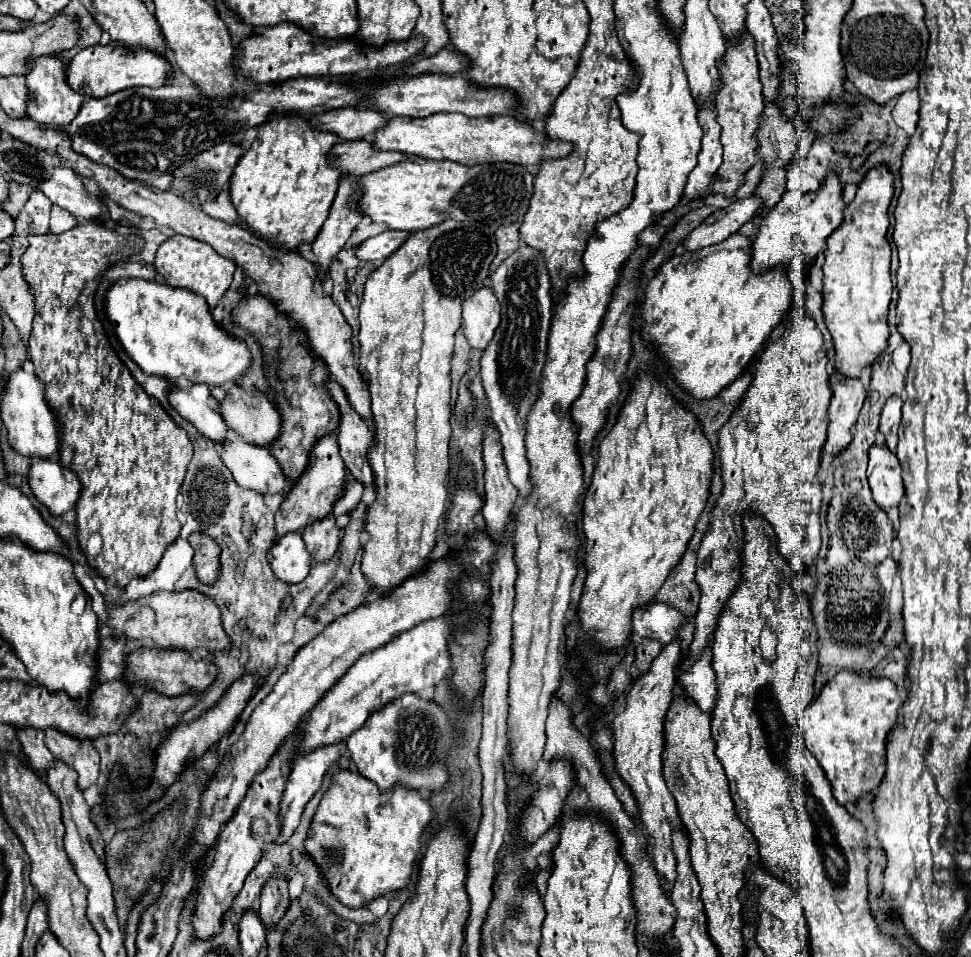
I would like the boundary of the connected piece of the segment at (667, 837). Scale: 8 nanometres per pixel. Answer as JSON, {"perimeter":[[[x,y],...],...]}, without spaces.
{"perimeter":[[[670,643],[668,647],[664,647],[664,649],[660,651],[660,655],[656,657],[656,661],[652,661],[652,665],[650,665],[648,673],[644,673],[644,675],[638,675],[638,679],[634,681],[634,685],[628,689],[628,693],[626,693],[626,709],[624,709],[624,713],[618,713],[618,715],[614,717],[614,721],[612,721],[612,735],[614,735],[614,751],[612,751],[612,755],[614,755],[614,769],[616,769],[616,773],[620,773],[620,779],[624,779],[624,783],[630,787],[630,791],[632,791],[634,799],[638,801],[638,817],[640,817],[640,823],[644,825],[644,829],[646,829],[646,831],[648,831],[648,835],[652,837],[652,863],[654,863],[654,869],[656,869],[656,873],[658,873],[658,875],[662,875],[662,877],[664,877],[664,881],[666,881],[668,885],[672,885],[672,883],[674,883],[674,877],[676,877],[676,857],[674,857],[674,853],[672,853],[672,833],[674,833],[674,829],[682,829],[682,831],[686,833],[686,829],[684,829],[684,825],[682,825],[682,821],[680,821],[680,817],[678,817],[678,809],[676,809],[674,797],[670,795],[670,791],[668,791],[668,787],[666,787],[666,781],[664,781],[664,775],[662,775],[664,717],[666,717],[666,711],[668,711],[668,707],[670,707],[672,699],[674,699],[674,685],[676,685],[676,665],[678,665],[678,661],[680,661],[680,645],[678,645],[678,643]]]}

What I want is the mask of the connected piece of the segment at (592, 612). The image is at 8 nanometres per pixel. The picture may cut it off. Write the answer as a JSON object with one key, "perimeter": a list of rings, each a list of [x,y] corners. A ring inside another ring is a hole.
{"perimeter":[[[652,373],[640,375],[616,425],[598,445],[598,461],[584,499],[582,529],[586,537],[586,579],[578,603],[578,619],[584,639],[594,641],[600,651],[616,651],[628,645],[634,609],[654,601],[654,593],[684,555],[698,515],[708,499],[712,461],[712,447],[702,433],[700,421],[678,405]]]}

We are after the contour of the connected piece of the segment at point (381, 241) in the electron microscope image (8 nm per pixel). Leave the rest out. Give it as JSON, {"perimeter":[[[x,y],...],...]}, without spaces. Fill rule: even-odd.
{"perimeter":[[[384,231],[378,233],[366,241],[362,241],[356,247],[356,257],[362,261],[370,261],[374,265],[380,265],[388,255],[392,255],[410,233],[396,233],[396,231]]]}

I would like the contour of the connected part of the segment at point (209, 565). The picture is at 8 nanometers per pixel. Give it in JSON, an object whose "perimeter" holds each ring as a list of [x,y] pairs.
{"perimeter":[[[192,533],[188,537],[188,543],[194,549],[194,559],[192,565],[196,569],[196,577],[202,583],[214,583],[216,577],[220,575],[220,547],[216,541],[212,541],[212,537],[204,535],[204,533]]]}

